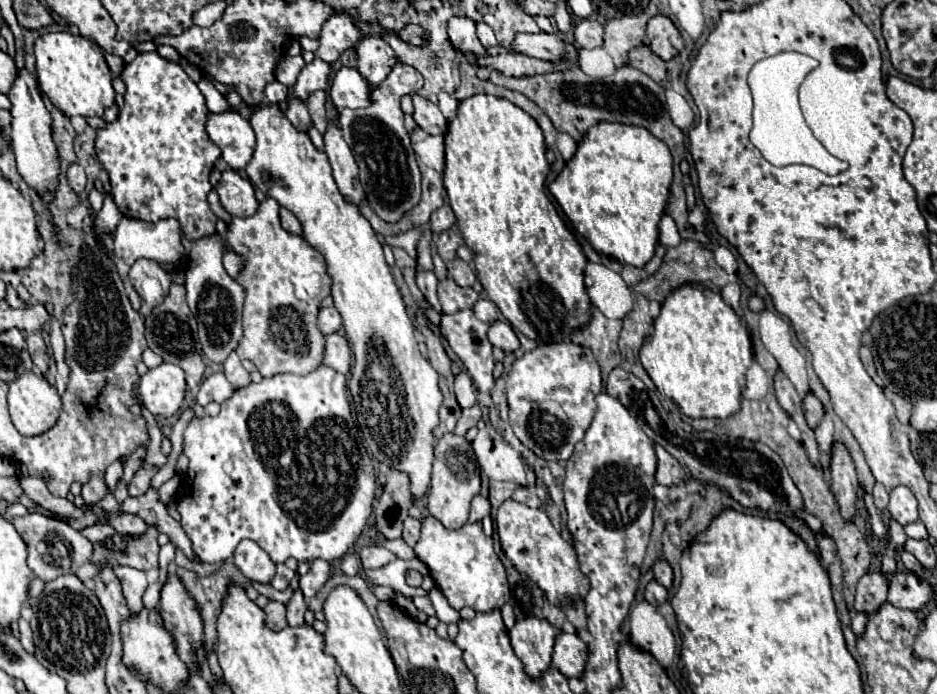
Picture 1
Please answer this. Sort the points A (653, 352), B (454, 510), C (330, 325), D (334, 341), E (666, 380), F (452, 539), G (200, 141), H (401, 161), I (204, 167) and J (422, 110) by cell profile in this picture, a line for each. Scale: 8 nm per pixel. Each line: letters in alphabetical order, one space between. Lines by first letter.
A E
B
C
D
F
G I
H
J

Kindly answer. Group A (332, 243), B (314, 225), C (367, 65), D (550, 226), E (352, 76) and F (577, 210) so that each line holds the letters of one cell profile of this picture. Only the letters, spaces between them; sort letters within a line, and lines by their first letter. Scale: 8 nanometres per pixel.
A B
C
D
E
F

